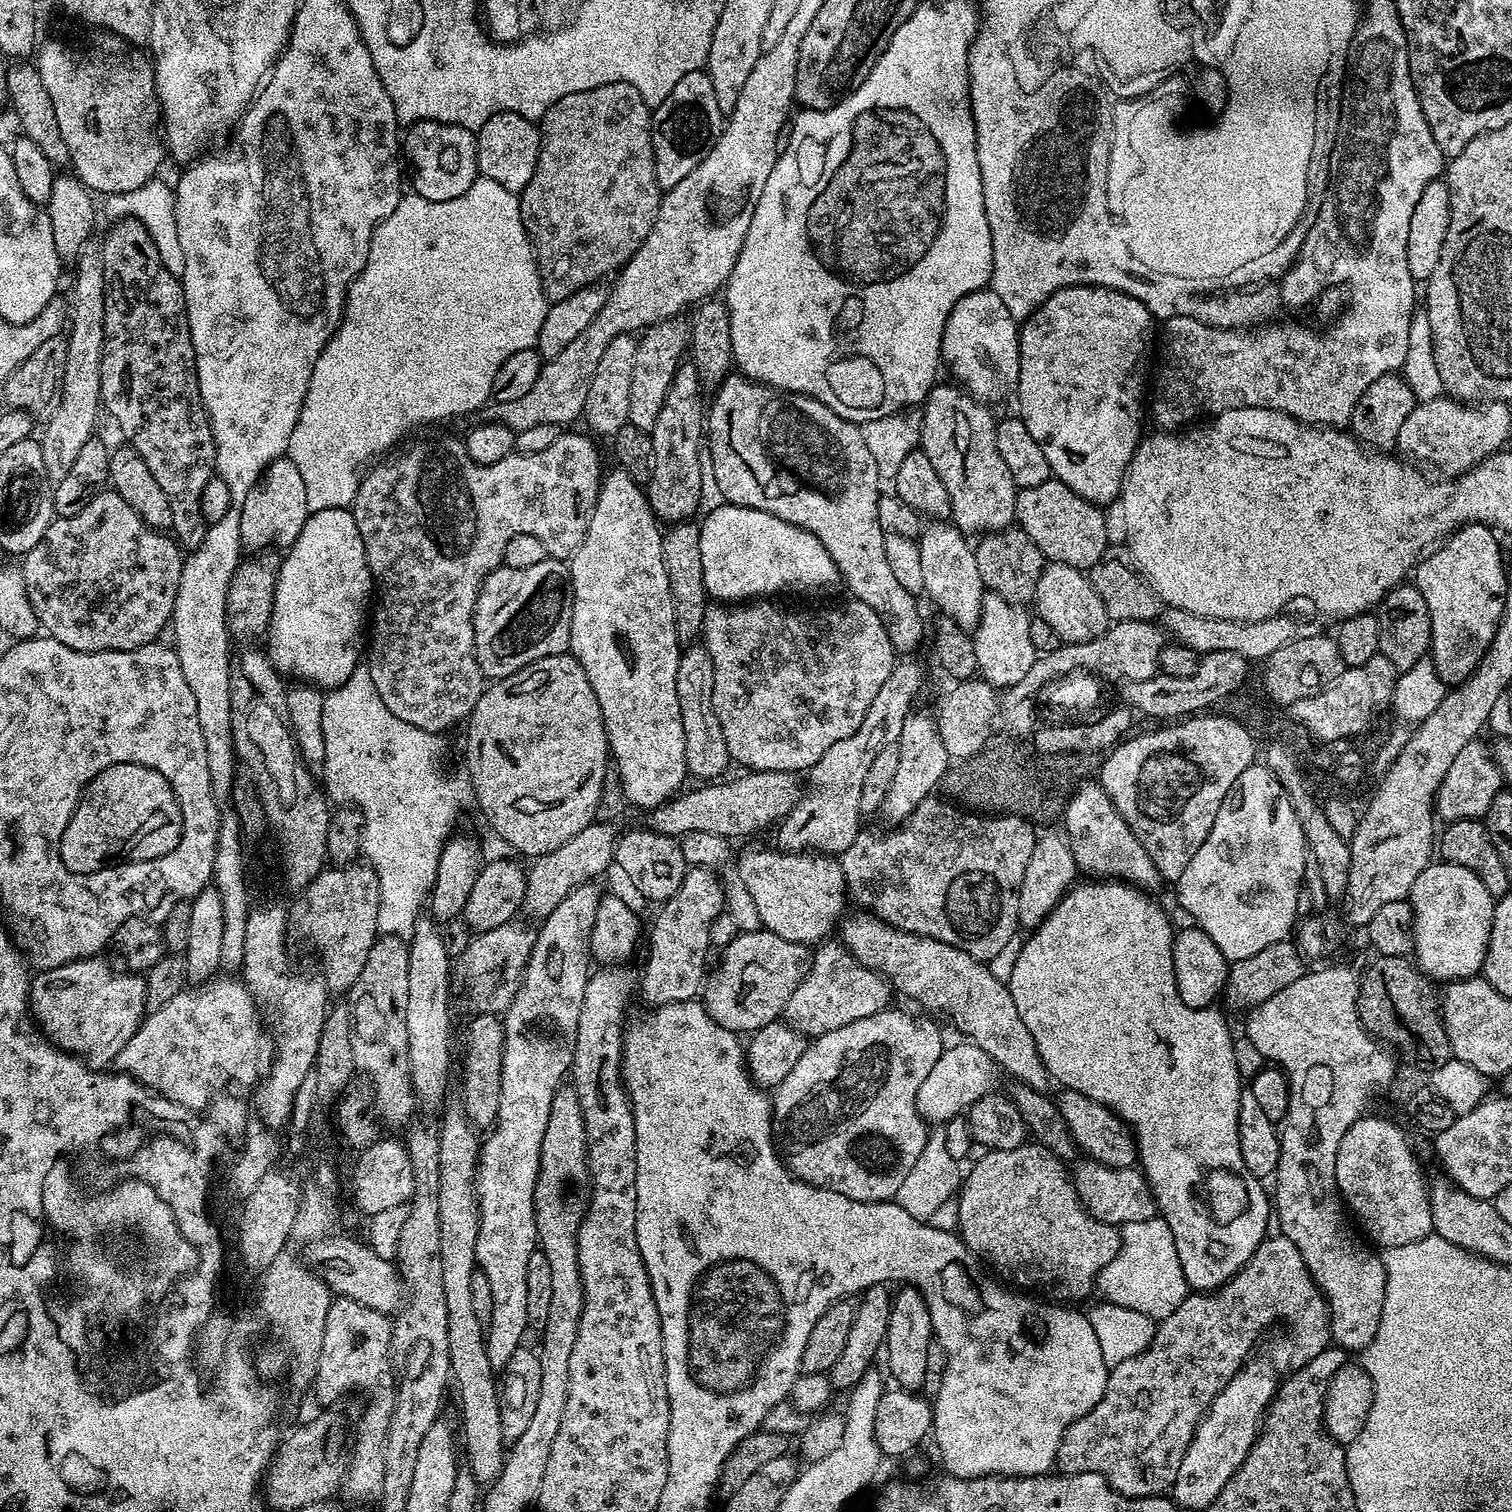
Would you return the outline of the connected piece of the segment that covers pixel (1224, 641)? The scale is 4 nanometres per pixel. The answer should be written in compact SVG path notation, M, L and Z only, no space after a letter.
M1165 607L1163 627L1169 633L1180 639L1183 647L1192 649L1197 654L1205 652L1238 652L1245 656L1249 662L1263 662L1274 650L1282 650L1292 640L1297 639L1296 624L1285 614L1270 616L1266 620L1223 620L1222 618L1210 618L1199 616L1193 612L1187 612L1181 608Z

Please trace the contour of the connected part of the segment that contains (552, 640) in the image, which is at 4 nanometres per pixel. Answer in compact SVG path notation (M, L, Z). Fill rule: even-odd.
M545 558L532 566L493 568L480 584L474 606L474 646L481 673L493 681L522 672L535 660L569 651L570 568L563 559Z

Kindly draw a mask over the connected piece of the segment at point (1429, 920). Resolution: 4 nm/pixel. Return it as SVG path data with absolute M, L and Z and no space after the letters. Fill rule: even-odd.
M1430 862L1422 870L1422 874L1414 878L1410 903L1412 905L1412 947L1416 967L1436 982L1439 980L1451 982L1475 977L1484 966L1486 950L1490 942L1492 919L1496 909L1496 900L1490 894L1490 890L1482 886L1478 874L1470 874L1466 866Z

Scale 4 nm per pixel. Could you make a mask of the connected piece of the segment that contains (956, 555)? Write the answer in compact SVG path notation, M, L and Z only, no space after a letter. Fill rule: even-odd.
M951 523L929 524L932 525L929 528L927 525L918 536L922 554L924 592L940 607L939 611L943 615L954 618L954 622L958 622L958 626L962 626L962 630L969 634L975 633L976 627L980 624L986 589L982 582L982 574L978 574L978 562L973 545L966 539L965 533Z

